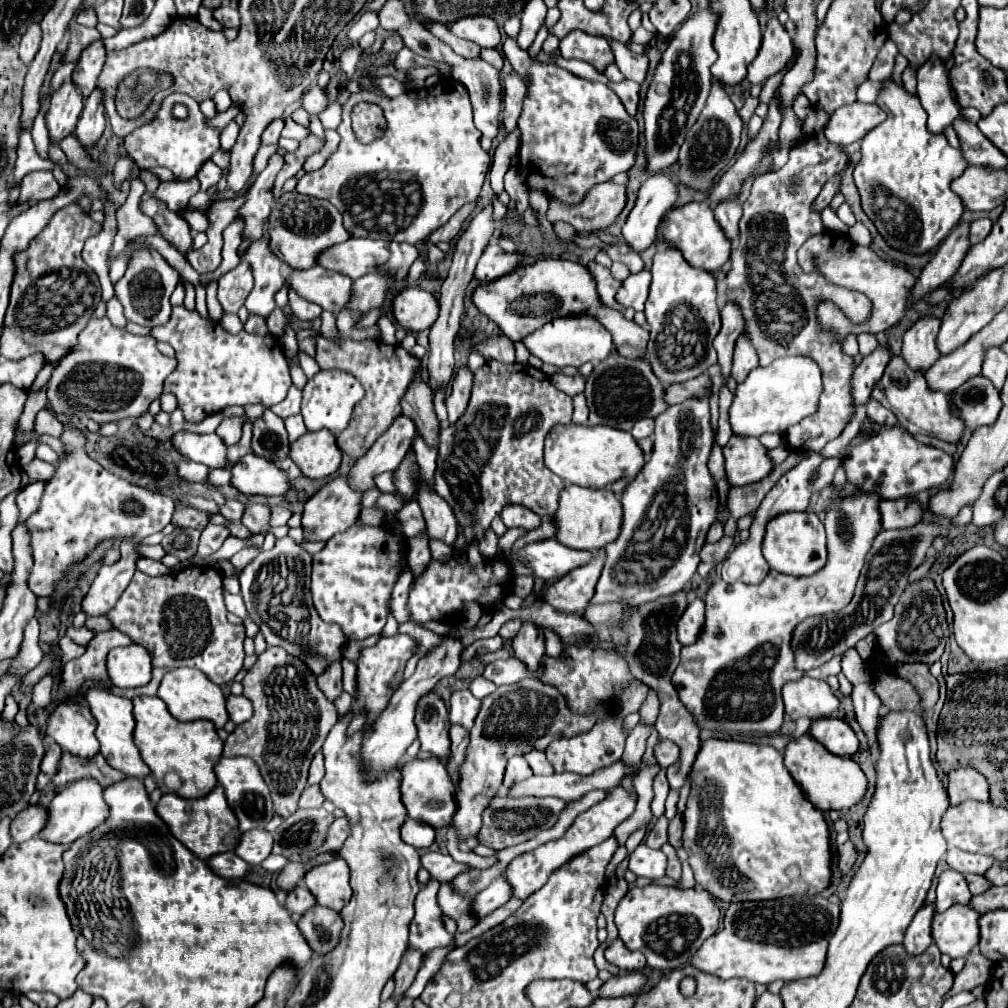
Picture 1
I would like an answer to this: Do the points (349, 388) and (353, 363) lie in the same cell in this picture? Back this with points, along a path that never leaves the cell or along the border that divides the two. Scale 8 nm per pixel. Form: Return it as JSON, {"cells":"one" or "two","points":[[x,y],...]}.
{"cells":"two","points":[[320,370],[348,372],[365,389],[364,398],[355,406],[348,429],[336,437]]}

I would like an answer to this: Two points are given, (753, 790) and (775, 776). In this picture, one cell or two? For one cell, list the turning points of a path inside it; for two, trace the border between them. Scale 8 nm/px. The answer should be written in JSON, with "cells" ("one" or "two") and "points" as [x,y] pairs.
{"cells":"one","points":[[767,789]]}

